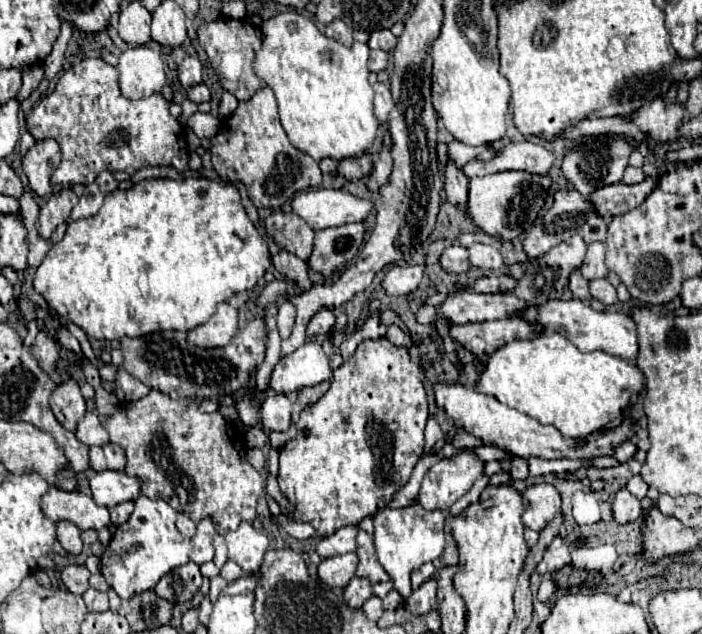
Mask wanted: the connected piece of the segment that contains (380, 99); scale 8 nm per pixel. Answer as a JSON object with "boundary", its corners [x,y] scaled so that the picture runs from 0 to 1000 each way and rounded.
{"boundary":[[[536,129],[536,132],[533,132],[533,145],[536,145],[536,151],[533,151],[533,183],[536,183],[538,192],[544,196],[544,192],[553,189],[553,180],[556,180],[556,174],[561,170],[561,158],[558,158],[556,139],[553,139],[550,132]]]}

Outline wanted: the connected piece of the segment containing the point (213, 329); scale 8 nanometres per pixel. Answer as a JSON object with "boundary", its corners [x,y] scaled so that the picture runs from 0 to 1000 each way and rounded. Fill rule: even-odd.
{"boundary":[[[316,476],[311,479],[308,492],[293,511],[268,524],[268,539],[288,549],[311,549],[322,546],[336,524],[339,524],[339,489]]]}

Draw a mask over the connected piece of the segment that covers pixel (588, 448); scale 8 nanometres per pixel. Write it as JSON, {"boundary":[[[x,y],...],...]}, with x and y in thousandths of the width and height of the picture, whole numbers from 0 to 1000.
{"boundary":[[[621,606],[618,609],[621,640],[635,647],[635,656],[647,662],[650,675],[664,678],[667,685],[687,694],[689,703],[707,703],[718,713],[726,713],[741,722],[849,722],[860,716],[872,716],[872,707],[889,694],[897,694],[903,688],[897,666],[883,669],[875,678],[866,681],[846,681],[835,691],[801,691],[798,681],[789,672],[772,672],[761,659],[741,653],[721,637],[712,637],[704,625],[681,621],[672,612],[661,612],[658,606]]]}

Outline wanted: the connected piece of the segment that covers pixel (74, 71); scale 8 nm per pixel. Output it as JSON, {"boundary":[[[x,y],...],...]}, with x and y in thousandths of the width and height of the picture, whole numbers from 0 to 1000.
{"boundary":[[[120,91],[117,98],[94,110],[85,120],[80,139],[68,151],[63,151],[57,164],[46,170],[46,177],[37,183],[37,202],[51,224],[77,218],[85,230],[88,256],[83,259],[74,278],[74,290],[125,293],[128,287],[137,284],[137,278],[145,268],[191,274],[208,262],[245,262],[262,274],[271,268],[262,199],[239,174],[242,174],[242,161],[231,148],[217,148],[214,155],[202,155],[202,158],[177,155],[168,139],[168,110],[162,104],[154,104],[142,91]]]}

